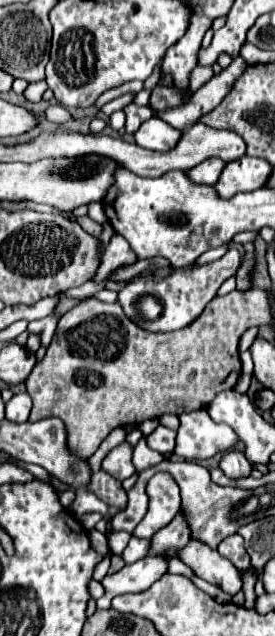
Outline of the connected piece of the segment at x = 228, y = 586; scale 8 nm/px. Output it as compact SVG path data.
M191 540L185 548L181 550L167 550L167 558L177 556L181 562L185 562L197 576L203 580L217 584L221 590L229 592L235 596L241 590L241 574L237 574L237 568L223 558L217 550L209 548L201 540Z

